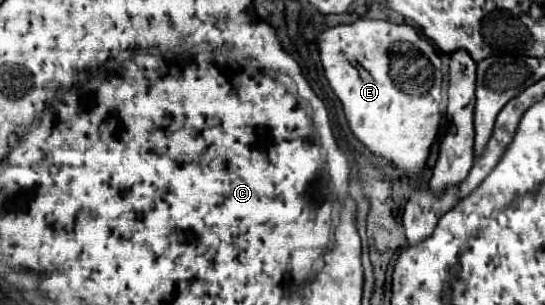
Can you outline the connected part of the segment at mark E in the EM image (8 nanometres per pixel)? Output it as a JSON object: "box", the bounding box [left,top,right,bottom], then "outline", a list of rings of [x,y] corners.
{"box":[320,19,442,175],"outline":[[[360,19],[352,25],[338,25],[320,35],[320,57],[324,65],[326,79],[332,91],[342,101],[346,119],[350,123],[352,133],[374,153],[390,159],[396,167],[404,169],[408,175],[416,175],[430,153],[430,147],[436,139],[440,125],[440,91],[442,91],[442,61],[436,47],[412,27],[412,25],[396,25],[390,21],[374,21]]]}

